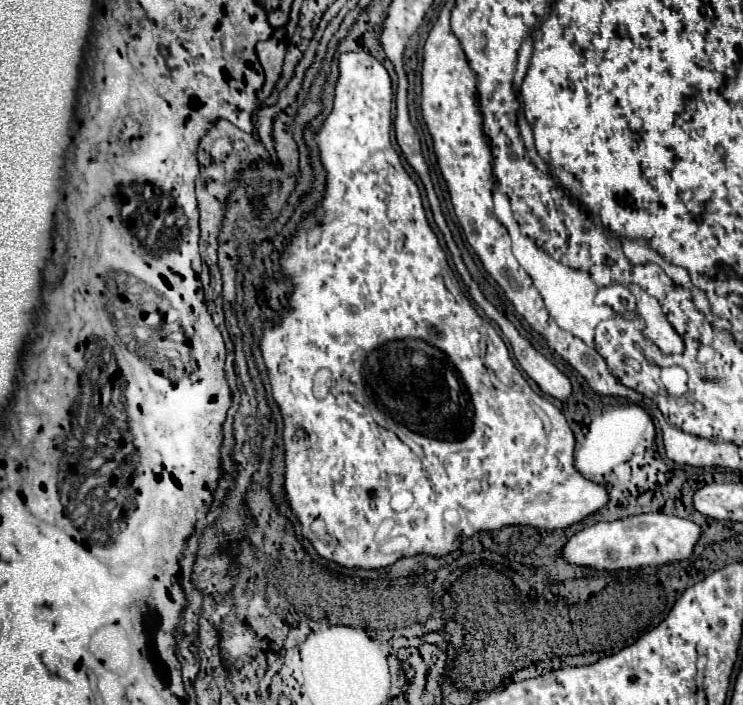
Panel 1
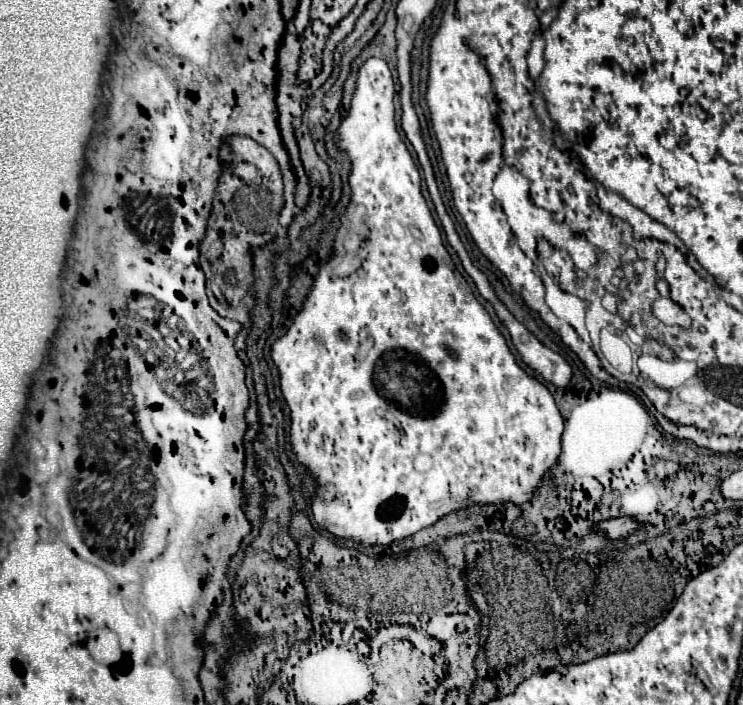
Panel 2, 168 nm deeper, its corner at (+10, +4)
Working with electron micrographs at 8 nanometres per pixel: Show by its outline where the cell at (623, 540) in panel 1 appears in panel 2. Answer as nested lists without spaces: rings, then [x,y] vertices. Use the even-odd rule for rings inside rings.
[[[616,517],[616,519],[608,519],[608,521],[600,521],[596,525],[596,531],[604,531],[606,537],[614,541],[620,537],[628,537],[630,533],[634,533],[640,527],[642,527],[642,523],[632,517]]]

